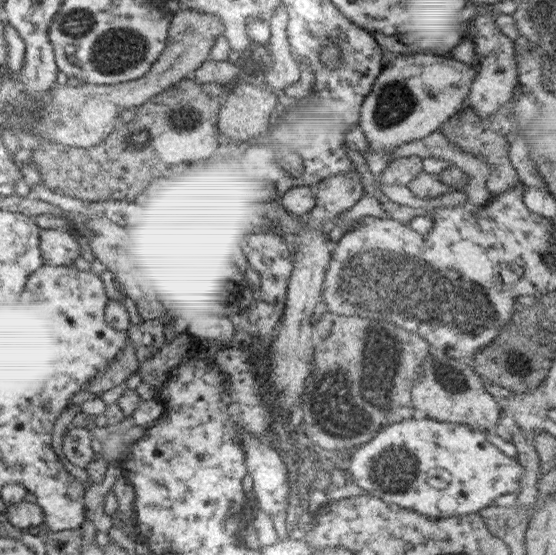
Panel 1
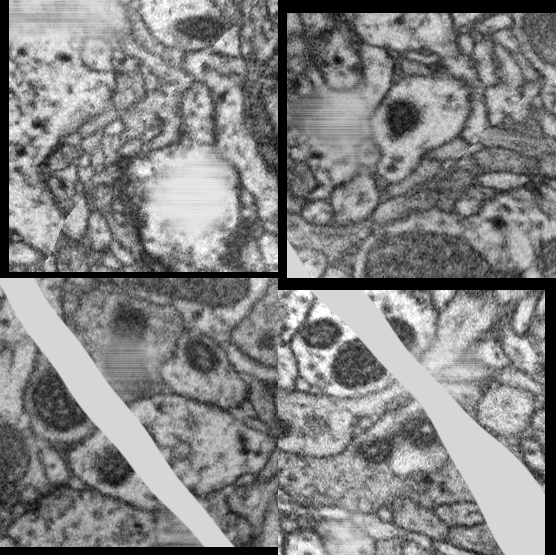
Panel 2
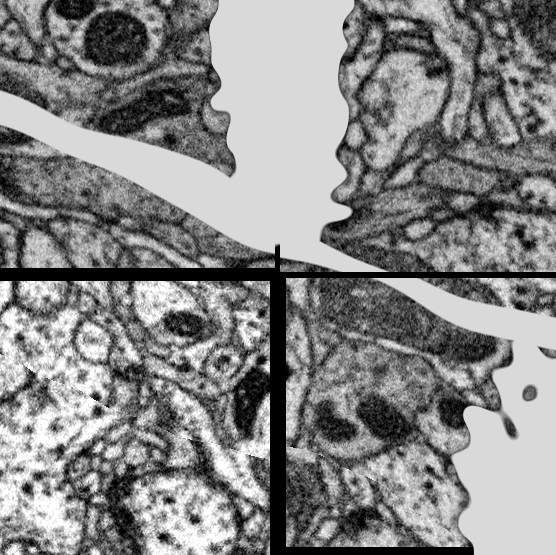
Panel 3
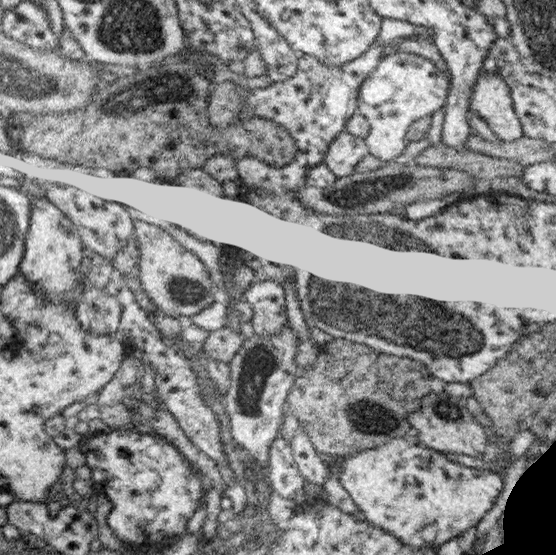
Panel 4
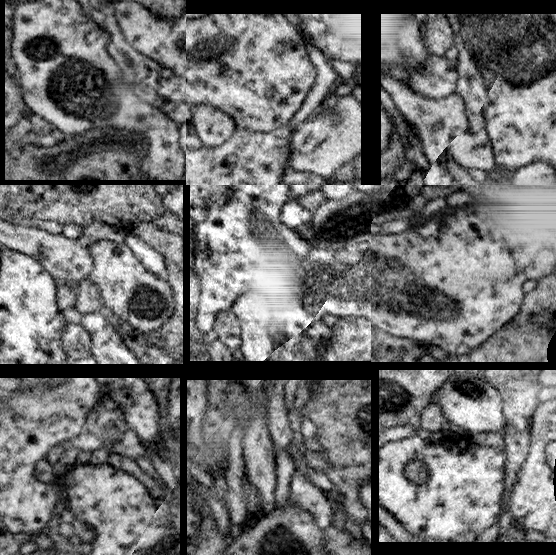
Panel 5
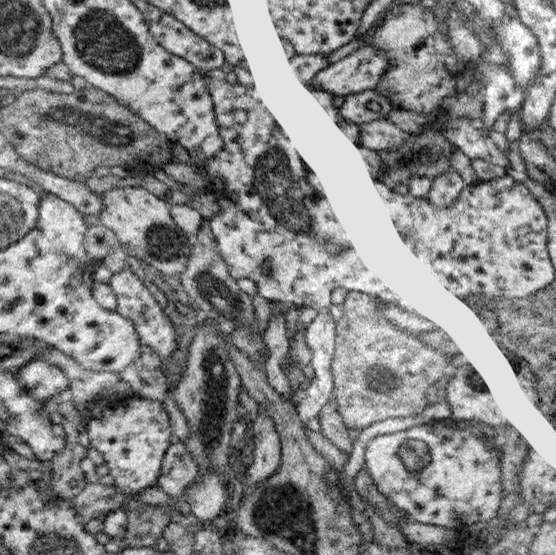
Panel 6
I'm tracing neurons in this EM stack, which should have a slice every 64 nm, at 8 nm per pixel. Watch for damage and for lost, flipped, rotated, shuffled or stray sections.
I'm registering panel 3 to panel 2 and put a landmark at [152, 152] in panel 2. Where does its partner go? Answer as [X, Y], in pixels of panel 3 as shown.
[153, 476]

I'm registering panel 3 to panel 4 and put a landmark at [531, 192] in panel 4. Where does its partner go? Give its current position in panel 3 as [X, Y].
[529, 205]

